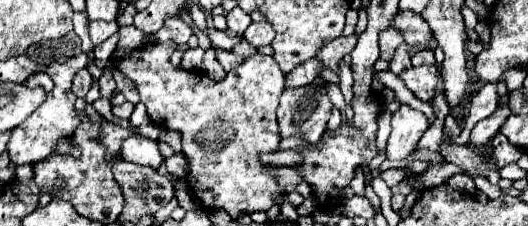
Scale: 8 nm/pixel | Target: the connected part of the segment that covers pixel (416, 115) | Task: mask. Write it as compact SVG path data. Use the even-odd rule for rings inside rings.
M402 104L392 114L392 134L388 138L388 148L386 148L388 160L394 160L394 162L406 160L416 150L416 144L426 130L428 130L426 116Z

